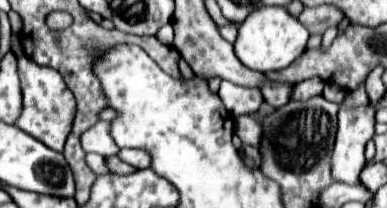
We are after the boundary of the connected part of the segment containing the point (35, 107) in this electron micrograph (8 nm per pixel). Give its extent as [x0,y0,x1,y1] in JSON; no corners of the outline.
[16,55,76,151]

